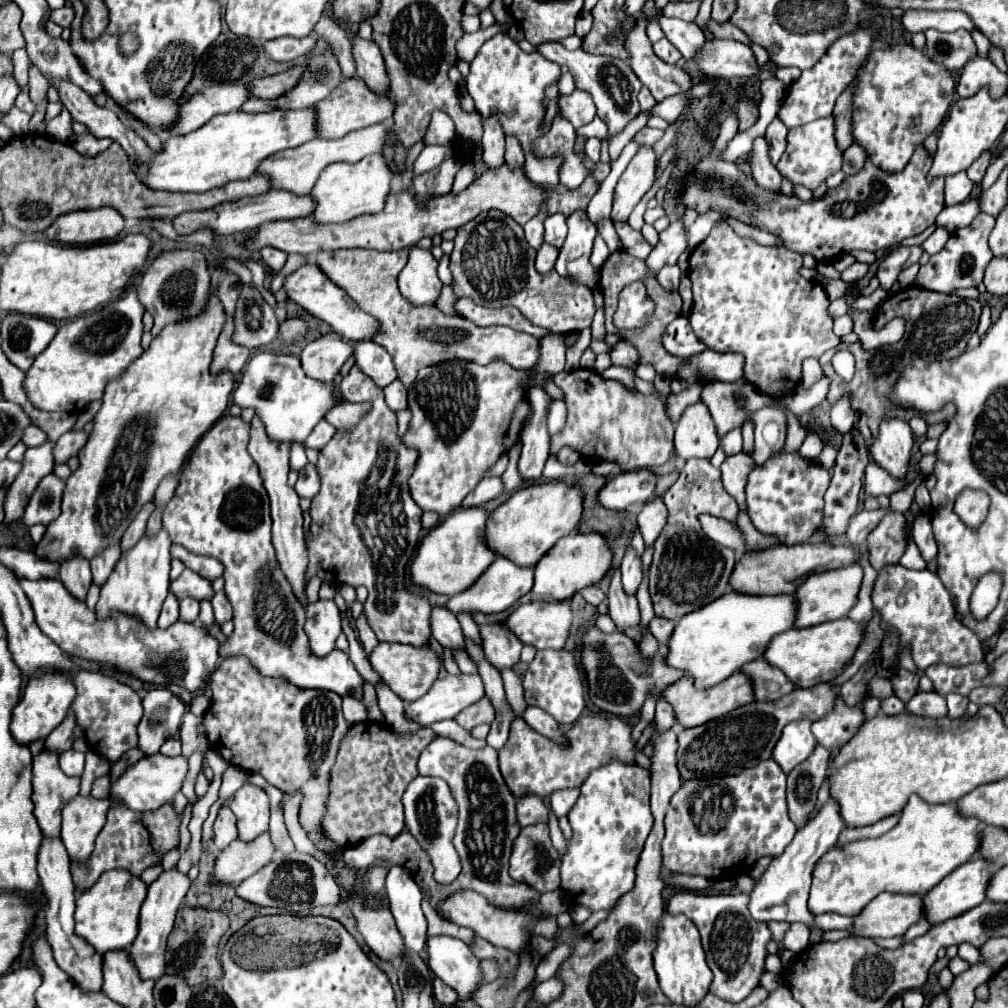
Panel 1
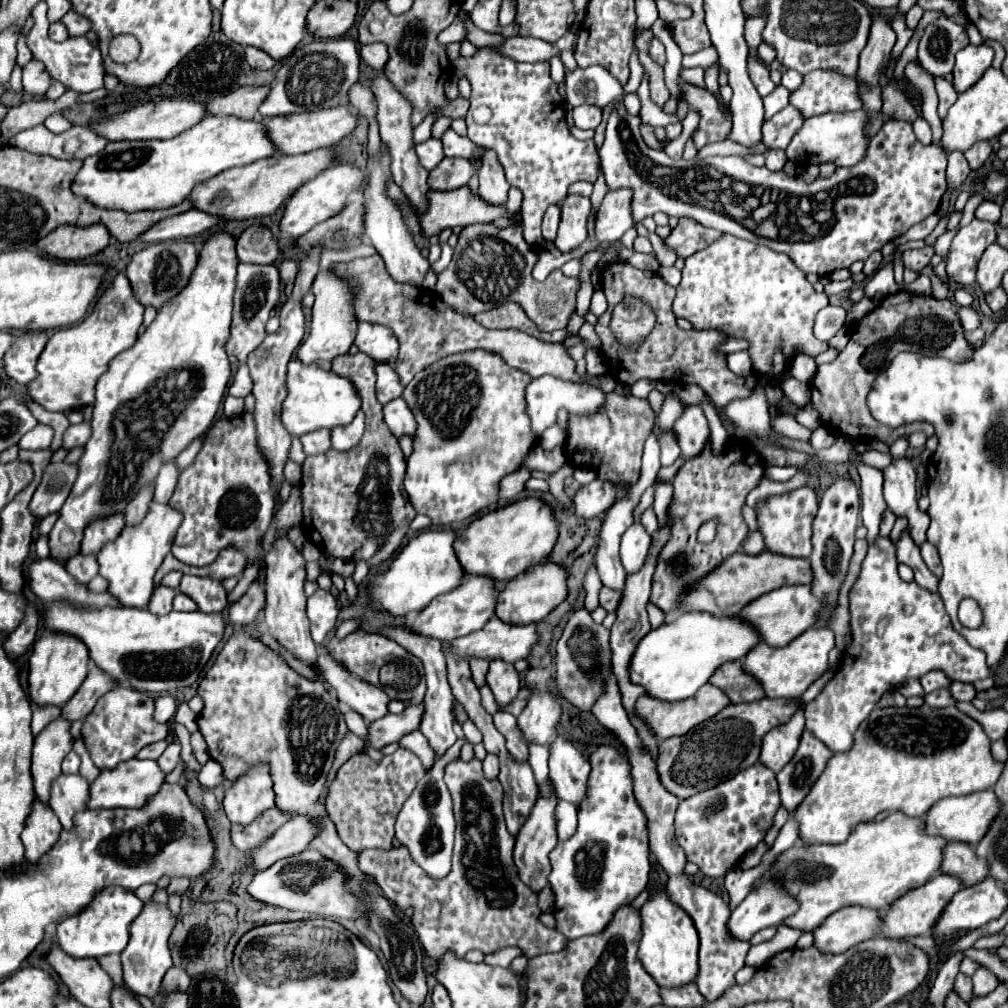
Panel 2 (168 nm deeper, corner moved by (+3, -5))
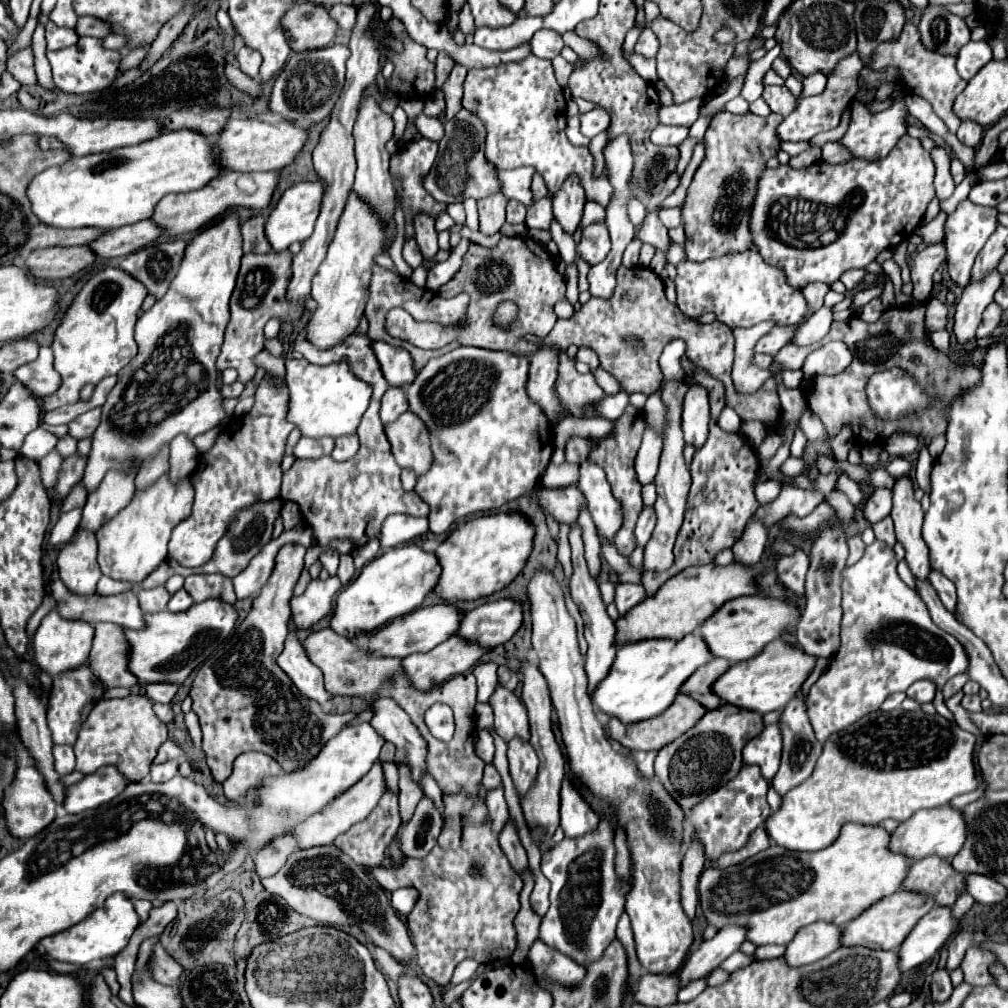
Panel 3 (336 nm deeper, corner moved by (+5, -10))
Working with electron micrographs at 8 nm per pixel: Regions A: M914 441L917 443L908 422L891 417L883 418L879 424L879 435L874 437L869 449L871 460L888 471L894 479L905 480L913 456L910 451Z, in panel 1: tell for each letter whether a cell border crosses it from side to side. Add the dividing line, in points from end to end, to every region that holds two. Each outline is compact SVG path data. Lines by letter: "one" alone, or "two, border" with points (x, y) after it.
A: one

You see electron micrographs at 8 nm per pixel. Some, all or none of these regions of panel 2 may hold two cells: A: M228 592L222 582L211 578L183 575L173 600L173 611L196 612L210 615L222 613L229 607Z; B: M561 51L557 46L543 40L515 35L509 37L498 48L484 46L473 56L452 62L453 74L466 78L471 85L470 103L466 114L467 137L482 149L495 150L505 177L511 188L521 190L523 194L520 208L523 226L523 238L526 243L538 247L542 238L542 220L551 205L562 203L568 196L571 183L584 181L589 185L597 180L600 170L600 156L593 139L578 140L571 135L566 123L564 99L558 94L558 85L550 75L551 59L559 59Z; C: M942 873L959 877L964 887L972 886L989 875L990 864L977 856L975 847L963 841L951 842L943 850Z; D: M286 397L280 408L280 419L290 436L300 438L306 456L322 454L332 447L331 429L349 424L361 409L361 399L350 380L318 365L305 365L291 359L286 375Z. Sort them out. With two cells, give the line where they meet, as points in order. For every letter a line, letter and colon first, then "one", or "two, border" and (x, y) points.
A: two, border (177, 591), (188, 595), (196, 604), (198, 610)
B: two, border (496, 48), (503, 54), (509, 55), (518, 61), (549, 63)
C: one
D: two, border (329, 431), (324, 427), (318, 427), (303, 433), (299, 437)

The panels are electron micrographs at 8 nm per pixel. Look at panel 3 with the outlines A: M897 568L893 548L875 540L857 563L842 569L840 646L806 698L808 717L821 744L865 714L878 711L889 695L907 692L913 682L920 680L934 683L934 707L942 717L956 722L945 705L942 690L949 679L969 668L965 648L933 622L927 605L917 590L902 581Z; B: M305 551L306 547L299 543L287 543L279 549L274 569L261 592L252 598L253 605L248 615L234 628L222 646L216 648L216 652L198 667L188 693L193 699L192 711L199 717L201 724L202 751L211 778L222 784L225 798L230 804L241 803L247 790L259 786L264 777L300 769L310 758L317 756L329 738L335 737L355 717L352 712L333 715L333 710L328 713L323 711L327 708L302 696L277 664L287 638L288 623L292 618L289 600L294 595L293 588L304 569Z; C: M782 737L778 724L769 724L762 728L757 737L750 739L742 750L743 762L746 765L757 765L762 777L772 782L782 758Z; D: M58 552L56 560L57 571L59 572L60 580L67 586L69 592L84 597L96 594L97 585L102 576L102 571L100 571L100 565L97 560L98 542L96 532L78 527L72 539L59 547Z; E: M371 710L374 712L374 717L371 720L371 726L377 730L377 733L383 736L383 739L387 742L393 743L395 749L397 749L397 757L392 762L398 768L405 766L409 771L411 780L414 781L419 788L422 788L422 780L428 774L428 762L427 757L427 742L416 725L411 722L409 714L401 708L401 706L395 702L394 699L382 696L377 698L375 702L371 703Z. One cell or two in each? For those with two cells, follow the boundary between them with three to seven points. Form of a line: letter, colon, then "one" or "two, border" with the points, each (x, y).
A: one
B: two, border (282, 771), (280, 765), (265, 752), (246, 750), (233, 761), (232, 769), (222, 783)
C: one
D: one
E: one

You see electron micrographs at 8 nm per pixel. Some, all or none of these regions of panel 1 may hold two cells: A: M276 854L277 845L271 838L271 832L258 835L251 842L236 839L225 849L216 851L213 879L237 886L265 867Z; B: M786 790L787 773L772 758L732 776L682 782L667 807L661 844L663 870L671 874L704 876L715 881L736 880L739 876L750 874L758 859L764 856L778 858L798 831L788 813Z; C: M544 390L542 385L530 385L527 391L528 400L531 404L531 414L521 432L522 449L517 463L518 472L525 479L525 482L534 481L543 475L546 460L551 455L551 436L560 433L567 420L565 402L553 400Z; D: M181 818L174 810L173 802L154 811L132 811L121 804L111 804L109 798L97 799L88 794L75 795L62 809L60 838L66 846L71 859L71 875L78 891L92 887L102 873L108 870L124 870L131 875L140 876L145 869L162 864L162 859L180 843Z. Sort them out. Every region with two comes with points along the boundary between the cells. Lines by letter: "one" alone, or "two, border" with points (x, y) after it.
A: one
B: one
C: two, border (552, 399), (546, 416), (547, 432), (551, 435)
D: two, border (111, 804), (106, 811), (105, 822), (97, 833), (89, 856), (79, 863), (72, 863)

